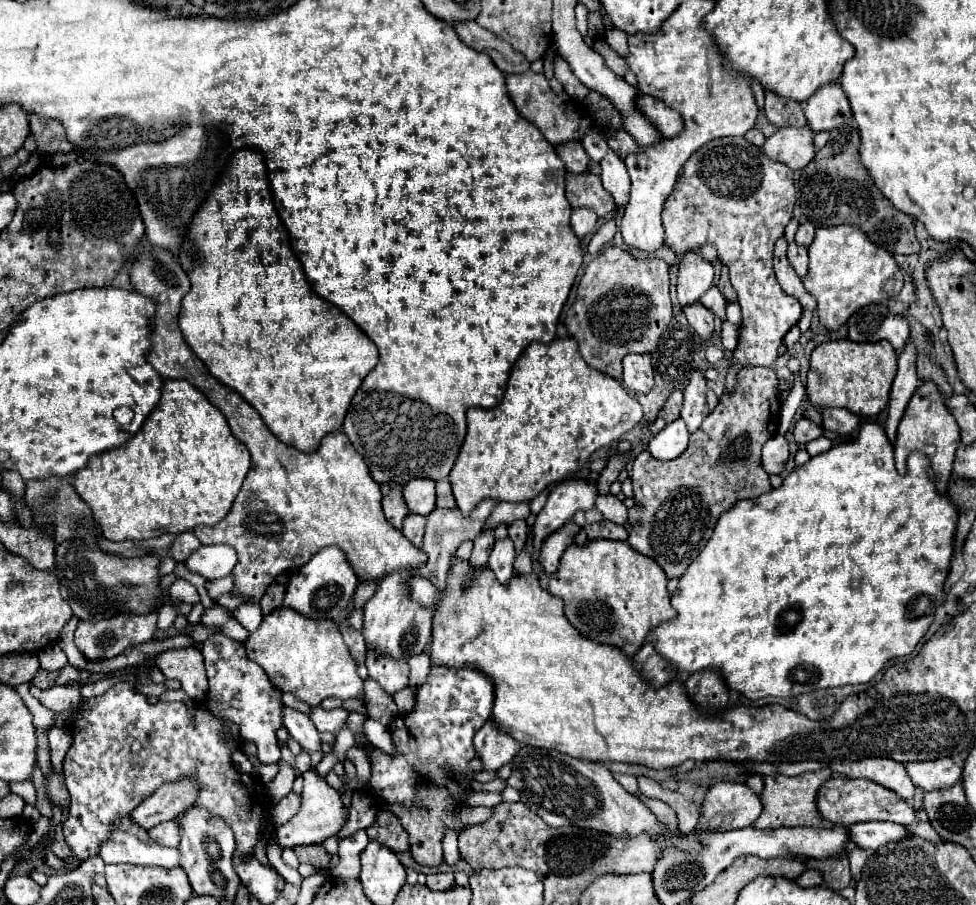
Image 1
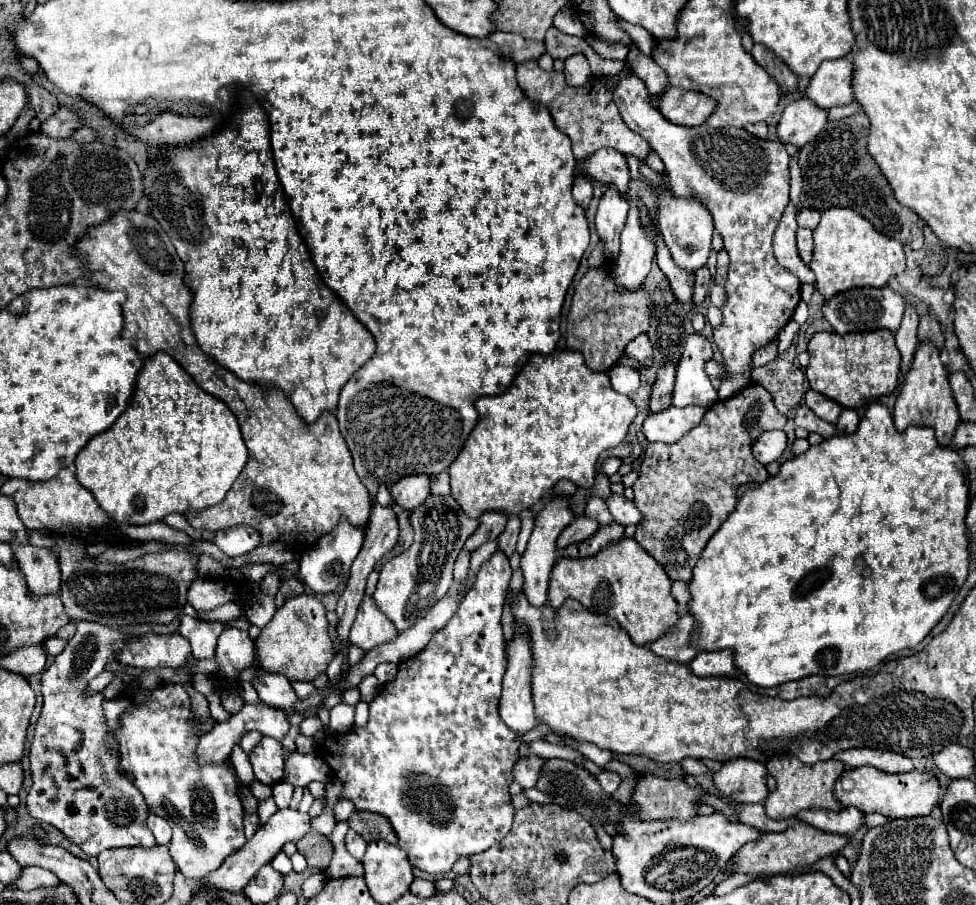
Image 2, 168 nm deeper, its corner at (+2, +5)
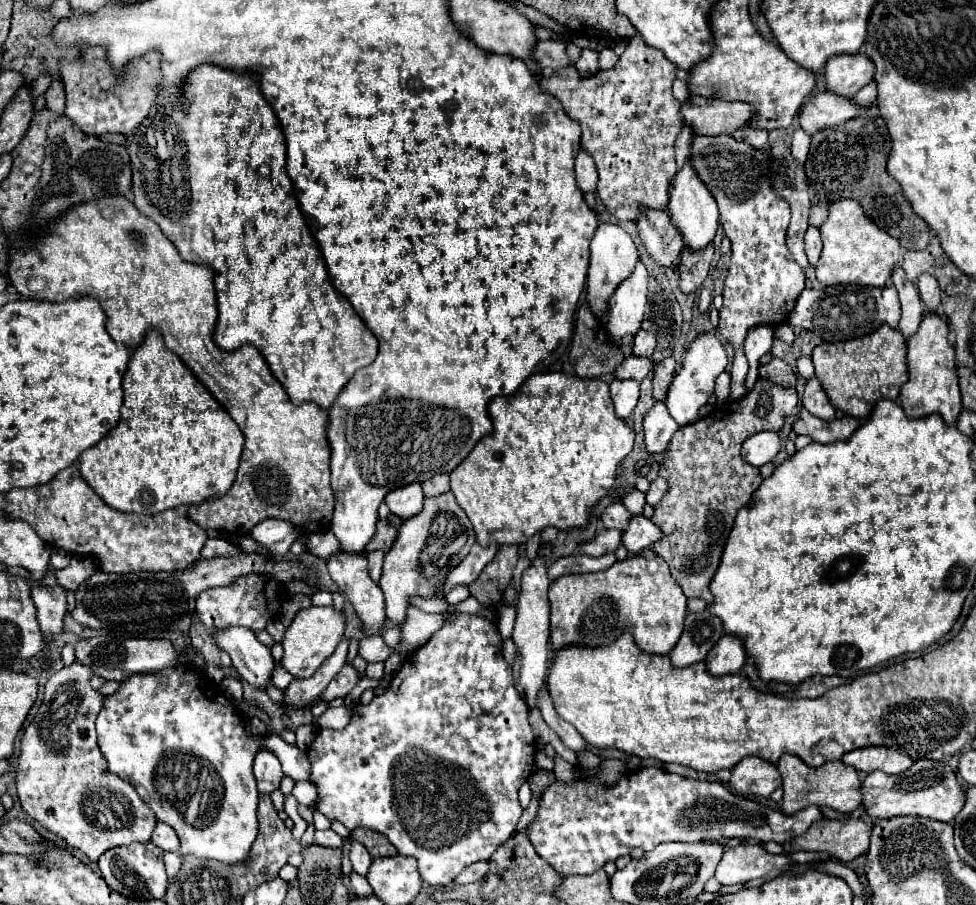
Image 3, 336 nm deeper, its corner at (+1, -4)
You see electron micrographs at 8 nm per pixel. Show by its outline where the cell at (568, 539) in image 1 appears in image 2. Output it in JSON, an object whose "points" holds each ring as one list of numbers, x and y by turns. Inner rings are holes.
{"points":[[578,516,562,530,562,536,556,540,556,552,562,552,568,544,574,544,576,540,586,540,598,530,598,522,586,516]]}

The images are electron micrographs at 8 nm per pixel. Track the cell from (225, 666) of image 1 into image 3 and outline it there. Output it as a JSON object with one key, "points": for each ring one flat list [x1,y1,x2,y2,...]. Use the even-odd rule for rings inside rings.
{"points":[[259,751,255,757,255,779,259,793,273,793,279,789,283,771,279,759,271,751]]}

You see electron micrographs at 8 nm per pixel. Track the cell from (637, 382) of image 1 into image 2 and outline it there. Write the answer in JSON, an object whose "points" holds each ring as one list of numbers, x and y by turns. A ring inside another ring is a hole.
{"points":[[640,334,626,346,626,356,640,362,640,368,652,366,652,344,646,334]]}

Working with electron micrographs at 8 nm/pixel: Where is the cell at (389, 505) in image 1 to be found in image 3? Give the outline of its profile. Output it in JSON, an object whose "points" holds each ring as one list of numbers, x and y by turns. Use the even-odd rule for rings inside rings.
{"points":[[343,639,343,643,335,649,335,653,329,659,325,659,325,663,317,669,317,673,313,677,293,679,289,683,289,687,283,691,281,705,285,707,285,703,289,703,289,707,305,707,305,703,313,703,313,699,317,699,317,695,321,695,321,691,325,691,325,687,331,683,331,679,337,675,337,671,345,665,347,647,349,647,349,641]]}

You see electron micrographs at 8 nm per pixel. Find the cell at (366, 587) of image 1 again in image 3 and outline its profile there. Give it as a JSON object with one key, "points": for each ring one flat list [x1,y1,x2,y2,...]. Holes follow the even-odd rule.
{"points":[[389,515,387,519,381,519,377,523,377,535,375,539,369,541,369,551,375,551,375,549,381,549,381,551,389,551,395,537,397,537,397,531,401,527,401,519,397,515]]}

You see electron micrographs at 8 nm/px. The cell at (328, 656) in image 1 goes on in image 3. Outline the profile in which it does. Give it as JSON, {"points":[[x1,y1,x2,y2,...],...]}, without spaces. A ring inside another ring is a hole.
{"points":[[309,607,297,613,297,617,293,619,291,627,285,631,285,639,283,639,283,661,281,665,293,675,293,677,301,677,307,679,311,677,321,663,335,651,335,647,341,643,343,635,345,635,345,613,337,611,335,607]]}

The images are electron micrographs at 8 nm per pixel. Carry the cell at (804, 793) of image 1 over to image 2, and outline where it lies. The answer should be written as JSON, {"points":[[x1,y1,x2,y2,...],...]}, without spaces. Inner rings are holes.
{"points":[[784,758,784,760,766,762,766,768,776,778,776,790,770,792,764,802,764,810,768,818,784,820,796,816,802,810,826,808,836,812,842,808,832,794,836,778,844,772,844,764,840,764,838,760,824,760,824,762,816,762,814,766,804,766,798,762,798,758]]}

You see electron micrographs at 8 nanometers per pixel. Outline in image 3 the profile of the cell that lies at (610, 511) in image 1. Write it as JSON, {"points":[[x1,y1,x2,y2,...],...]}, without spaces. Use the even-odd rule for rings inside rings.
{"points":[[635,515,631,521,629,521,629,527,627,531,623,533,623,545,627,547,627,551,631,555,641,555,641,551,645,549,651,549,653,543,657,543,661,539,663,531,647,517,641,517,641,515]]}

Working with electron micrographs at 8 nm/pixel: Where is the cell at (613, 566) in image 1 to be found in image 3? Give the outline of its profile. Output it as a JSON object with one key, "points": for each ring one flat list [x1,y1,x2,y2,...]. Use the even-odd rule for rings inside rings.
{"points":[[651,549,643,555,631,555,623,561,613,563,605,571,585,573,585,575,565,575,553,581,549,589,551,603,551,649,559,651,561,647,581,645,581,647,599,647,609,645,619,639,625,631,635,637,637,647,647,653,667,655,683,631,683,621,687,615,687,597,681,591,681,585,671,577,669,565,655,555]]}

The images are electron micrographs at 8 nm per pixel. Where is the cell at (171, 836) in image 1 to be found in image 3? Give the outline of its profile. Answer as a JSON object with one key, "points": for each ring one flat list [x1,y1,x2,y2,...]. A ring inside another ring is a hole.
{"points":[[157,821,157,827,153,831,153,837,151,841,161,847,163,851,179,851,179,839,177,839,177,833,173,831,173,827,169,827,167,823,163,821]]}

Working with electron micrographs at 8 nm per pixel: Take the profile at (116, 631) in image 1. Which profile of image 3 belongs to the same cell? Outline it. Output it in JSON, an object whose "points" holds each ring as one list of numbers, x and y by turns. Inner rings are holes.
{"points":[[75,661,73,665,53,673,45,683,43,703,21,739,21,751,17,757,17,795,29,817,37,819,45,829,65,839,67,845,85,853,91,861,97,861,101,853,111,847,129,845,133,841,149,841,157,817,127,781,107,769,95,733,95,717,101,711,103,695,89,685,91,675,89,667]]}

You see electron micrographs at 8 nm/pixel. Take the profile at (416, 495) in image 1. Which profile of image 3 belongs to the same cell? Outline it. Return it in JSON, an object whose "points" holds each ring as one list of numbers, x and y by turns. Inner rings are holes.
{"points":[[411,483,411,485,405,485,405,487,399,487,395,491,391,491,387,497,385,497,385,503,389,505,391,513,401,517,401,519,409,519,413,515,417,515,423,507,423,489,419,483]]}

